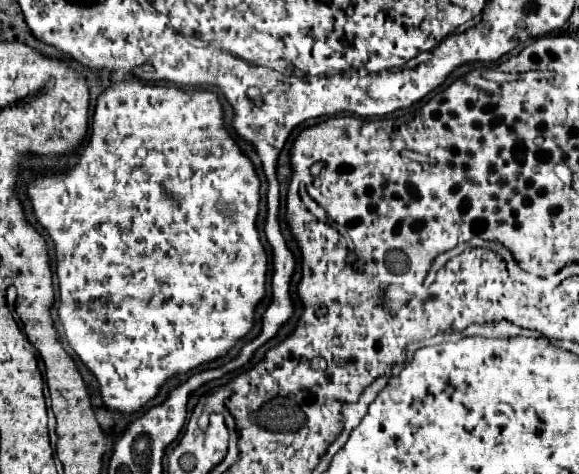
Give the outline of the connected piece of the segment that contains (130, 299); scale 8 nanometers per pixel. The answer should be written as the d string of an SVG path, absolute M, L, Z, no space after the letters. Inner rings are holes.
M128 79L128 81L118 81L114 85L110 85L108 89L104 89L96 101L96 109L94 109L94 117L92 117L92 131L90 131L90 139L86 143L86 147L78 153L76 161L70 165L68 171L60 173L50 173L50 175L44 175L44 177L36 177L32 183L28 183L26 187L26 195L32 203L32 209L34 209L34 217L36 221L48 231L50 239L54 241L54 251L56 251L56 265L58 265L58 287L60 287L60 303L58 303L58 323L60 323L60 329L62 329L62 335L64 339L68 341L68 345L72 347L72 351L82 359L82 363L96 375L98 383L100 383L100 395L102 395L102 401L108 409L112 411L118 411L120 415L132 415L136 411L140 411L148 401L152 401L160 387L172 379L174 375L178 373L188 373L190 369L196 369L204 363L212 363L220 357L224 357L226 353L230 353L230 349L242 339L246 337L252 327L254 327L254 311L258 307L258 303L264 299L266 295L266 273L268 273L268 257L266 257L266 249L260 241L260 235L258 235L258 229L256 229L256 221L258 221L258 213L260 213L260 177L256 175L256 169L254 169L254 163L250 157L246 157L246 153L240 149L240 145L236 143L236 139L226 131L224 127L224 111L222 111L222 103L218 99L218 95L208 89L184 89L184 87L178 87L178 85L148 85L148 83L142 83L138 79ZM140 149L146 151L146 155L140 153Z

